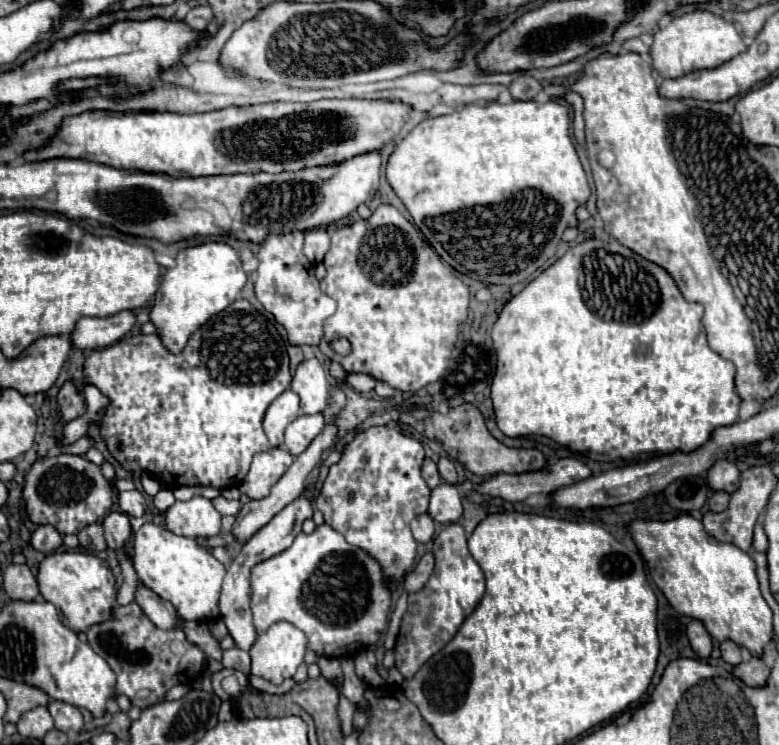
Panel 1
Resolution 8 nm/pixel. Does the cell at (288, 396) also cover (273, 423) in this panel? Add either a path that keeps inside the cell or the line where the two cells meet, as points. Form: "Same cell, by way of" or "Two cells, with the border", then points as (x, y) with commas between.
Same cell, by way of (282, 413)

